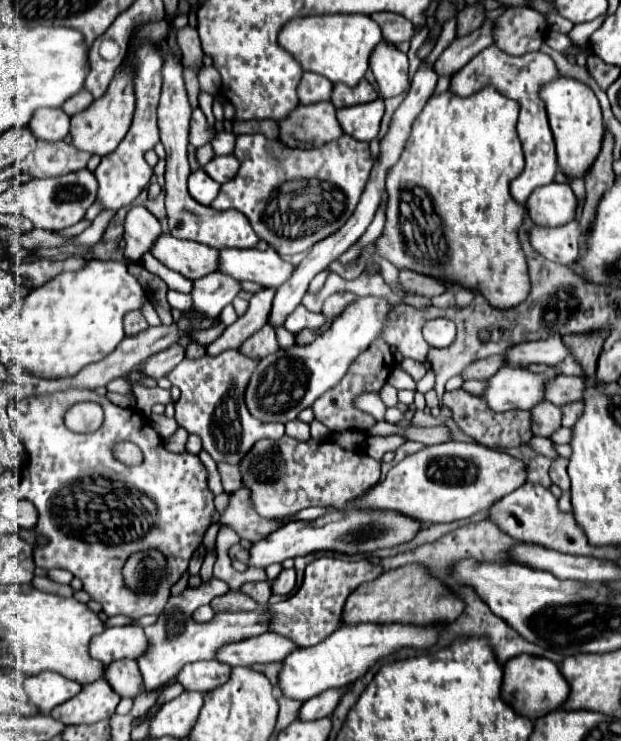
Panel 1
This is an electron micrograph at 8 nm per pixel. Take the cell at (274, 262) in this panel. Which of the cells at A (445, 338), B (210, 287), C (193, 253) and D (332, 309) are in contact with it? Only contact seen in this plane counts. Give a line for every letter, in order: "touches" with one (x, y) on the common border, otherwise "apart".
A: apart
B: touches (229, 275)
C: touches (219, 260)
D: apart

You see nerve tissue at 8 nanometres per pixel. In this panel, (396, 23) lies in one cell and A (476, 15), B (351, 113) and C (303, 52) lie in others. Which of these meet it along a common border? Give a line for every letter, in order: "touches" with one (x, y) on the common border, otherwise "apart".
A: apart
B: apart
C: touches (378, 25)

